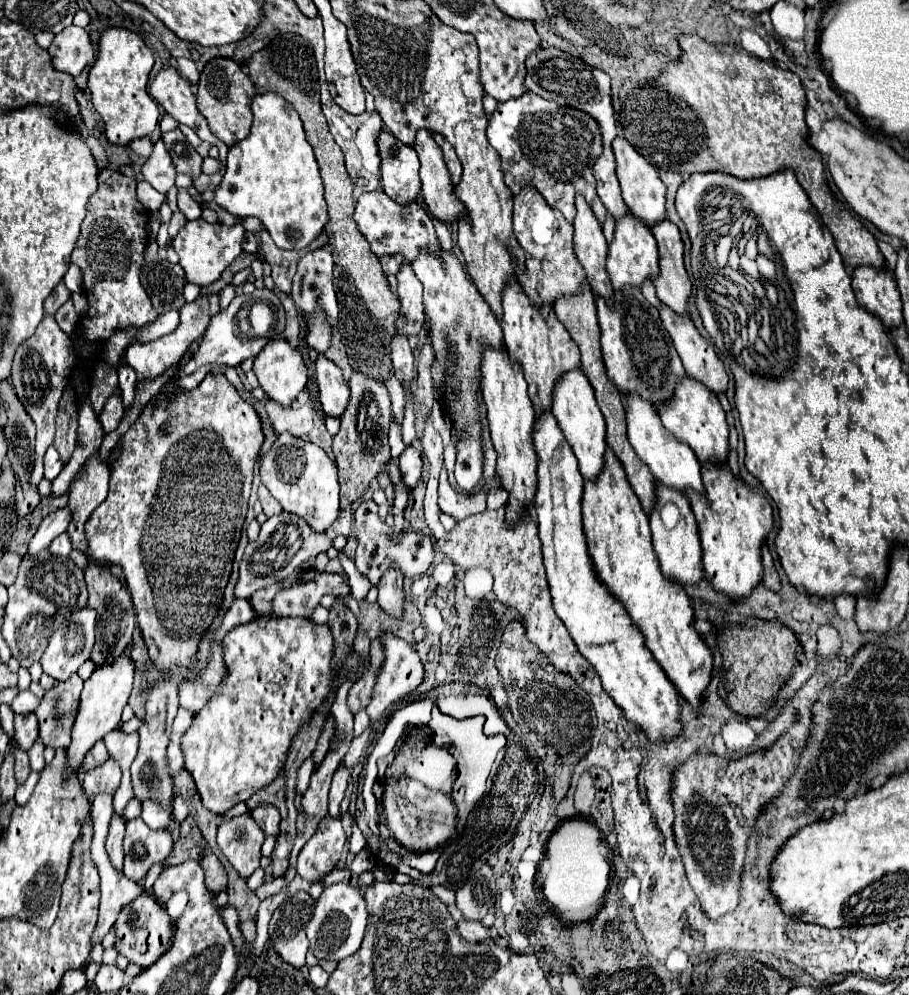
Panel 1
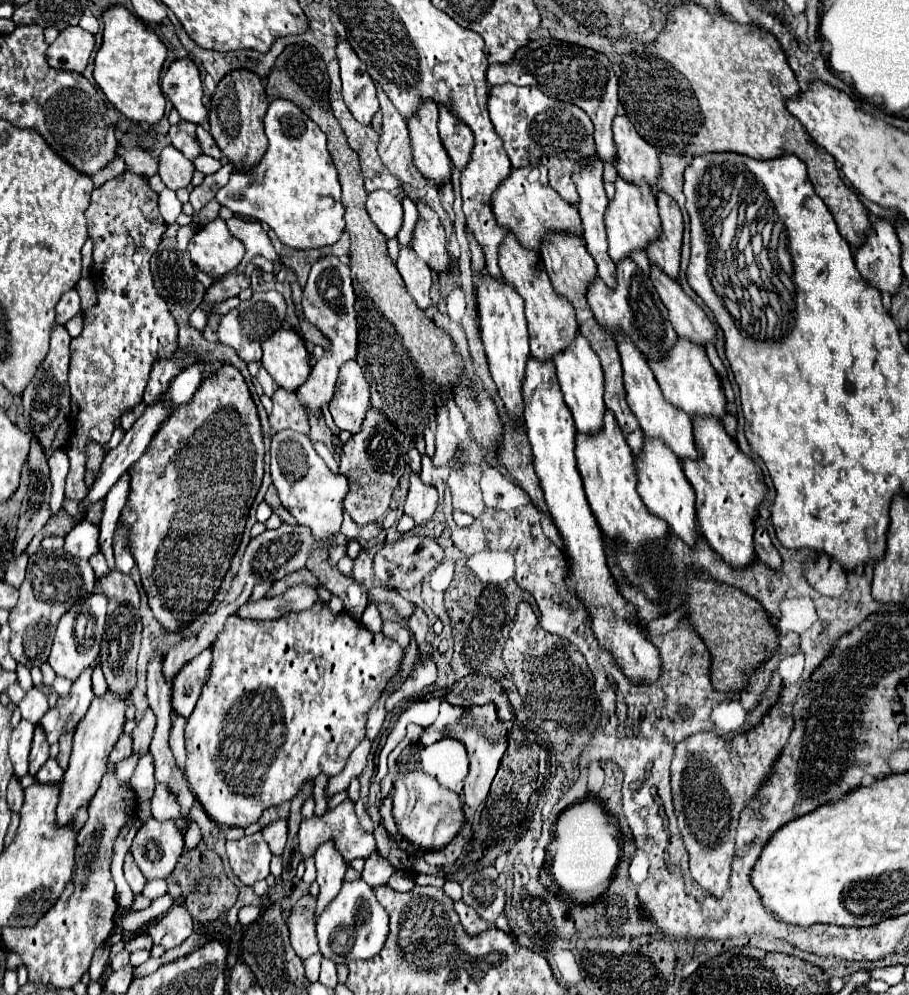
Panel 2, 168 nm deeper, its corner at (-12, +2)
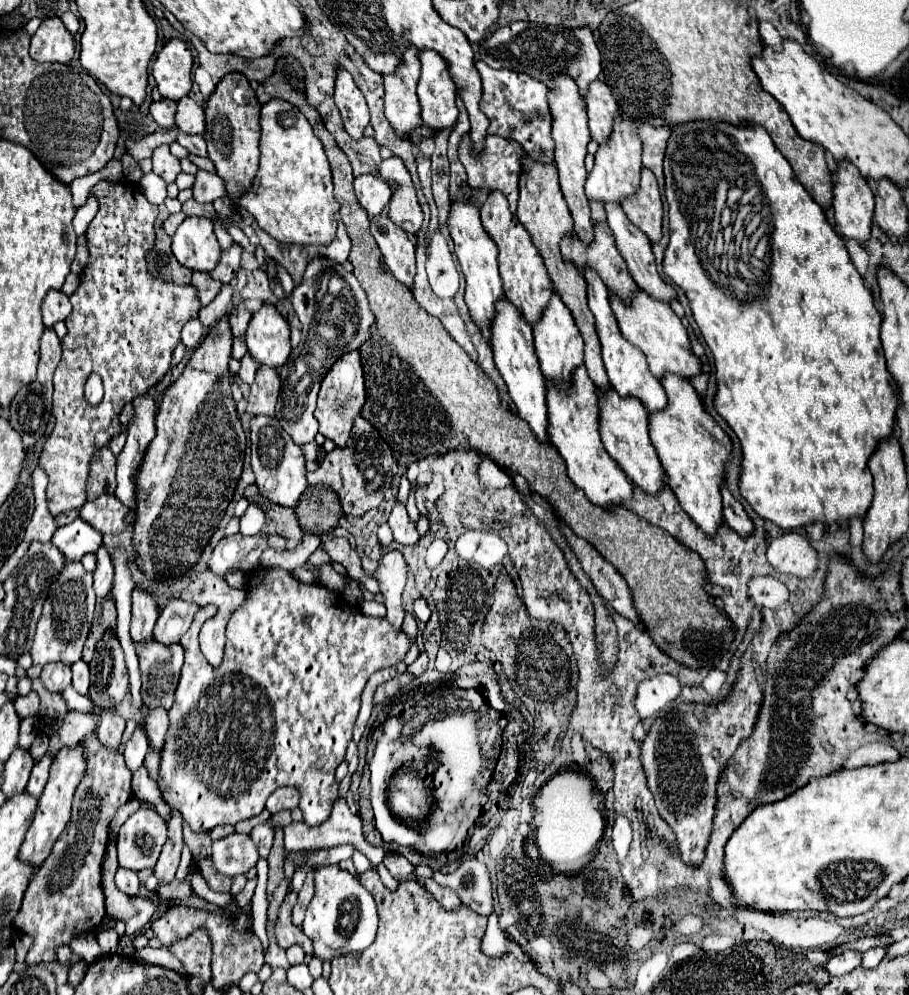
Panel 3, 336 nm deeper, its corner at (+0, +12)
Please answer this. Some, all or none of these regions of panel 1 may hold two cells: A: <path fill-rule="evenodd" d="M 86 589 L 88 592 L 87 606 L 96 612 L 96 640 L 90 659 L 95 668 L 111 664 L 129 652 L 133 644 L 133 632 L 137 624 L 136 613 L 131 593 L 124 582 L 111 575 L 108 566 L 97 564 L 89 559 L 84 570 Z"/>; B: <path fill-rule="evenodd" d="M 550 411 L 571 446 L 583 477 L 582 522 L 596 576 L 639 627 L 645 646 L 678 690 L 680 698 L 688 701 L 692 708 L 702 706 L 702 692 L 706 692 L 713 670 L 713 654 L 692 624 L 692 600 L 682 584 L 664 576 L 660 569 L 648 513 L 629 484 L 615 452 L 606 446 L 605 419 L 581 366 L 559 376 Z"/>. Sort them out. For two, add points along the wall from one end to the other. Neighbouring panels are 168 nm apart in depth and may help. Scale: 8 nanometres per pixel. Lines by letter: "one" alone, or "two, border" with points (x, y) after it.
A: one
B: two, border (606, 446), (601, 471), (594, 479), (583, 478)

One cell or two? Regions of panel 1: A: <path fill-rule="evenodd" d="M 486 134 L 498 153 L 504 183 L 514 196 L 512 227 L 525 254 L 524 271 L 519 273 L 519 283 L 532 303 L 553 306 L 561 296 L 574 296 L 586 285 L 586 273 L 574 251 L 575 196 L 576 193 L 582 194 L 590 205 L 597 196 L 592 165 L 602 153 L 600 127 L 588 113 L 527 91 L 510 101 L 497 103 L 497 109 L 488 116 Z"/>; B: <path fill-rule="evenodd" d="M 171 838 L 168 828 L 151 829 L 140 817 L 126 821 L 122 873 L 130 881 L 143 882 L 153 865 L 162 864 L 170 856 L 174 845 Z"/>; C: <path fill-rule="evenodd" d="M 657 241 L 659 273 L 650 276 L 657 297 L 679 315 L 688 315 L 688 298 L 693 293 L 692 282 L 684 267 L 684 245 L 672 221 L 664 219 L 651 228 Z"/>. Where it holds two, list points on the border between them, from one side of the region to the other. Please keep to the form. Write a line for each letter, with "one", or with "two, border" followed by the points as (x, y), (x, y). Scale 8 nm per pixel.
A: two, border (514, 196), (529, 183), (572, 224)
B: one
C: one

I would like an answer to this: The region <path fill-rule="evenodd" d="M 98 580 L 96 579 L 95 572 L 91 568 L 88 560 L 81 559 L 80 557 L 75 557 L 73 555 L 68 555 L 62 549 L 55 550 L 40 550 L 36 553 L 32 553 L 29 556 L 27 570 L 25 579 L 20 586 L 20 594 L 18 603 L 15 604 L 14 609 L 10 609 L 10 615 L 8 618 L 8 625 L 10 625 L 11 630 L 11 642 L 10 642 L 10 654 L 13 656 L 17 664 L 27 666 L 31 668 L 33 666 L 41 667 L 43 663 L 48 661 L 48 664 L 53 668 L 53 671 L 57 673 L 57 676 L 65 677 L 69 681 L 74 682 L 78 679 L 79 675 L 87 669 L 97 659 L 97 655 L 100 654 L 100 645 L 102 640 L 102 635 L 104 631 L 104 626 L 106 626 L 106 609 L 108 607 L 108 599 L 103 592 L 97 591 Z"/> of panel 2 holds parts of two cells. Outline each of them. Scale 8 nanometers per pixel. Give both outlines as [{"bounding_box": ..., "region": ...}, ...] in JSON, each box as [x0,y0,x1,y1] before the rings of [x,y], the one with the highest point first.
[{"bounding_box":[8,549,98,668],"region":[[[62,549],[40,550],[29,556],[25,579],[20,586],[20,594],[18,603],[14,609],[10,609],[8,625],[11,630],[10,654],[13,656],[17,664],[31,668],[33,666],[41,667],[43,663],[48,661],[49,654],[53,647],[55,632],[59,620],[70,611],[71,607],[78,606],[85,599],[89,598],[92,593],[97,591],[98,580],[95,572],[91,568],[88,560],[68,555]]]},{"bounding_box":[48,591,107,682],"region":[[[96,591],[85,601],[78,603],[78,606],[71,607],[70,611],[67,611],[66,615],[59,620],[48,659],[48,664],[57,676],[74,682],[84,669],[87,669],[97,659],[97,655],[100,654],[104,626],[106,626],[107,607],[107,596],[103,592]]]}]

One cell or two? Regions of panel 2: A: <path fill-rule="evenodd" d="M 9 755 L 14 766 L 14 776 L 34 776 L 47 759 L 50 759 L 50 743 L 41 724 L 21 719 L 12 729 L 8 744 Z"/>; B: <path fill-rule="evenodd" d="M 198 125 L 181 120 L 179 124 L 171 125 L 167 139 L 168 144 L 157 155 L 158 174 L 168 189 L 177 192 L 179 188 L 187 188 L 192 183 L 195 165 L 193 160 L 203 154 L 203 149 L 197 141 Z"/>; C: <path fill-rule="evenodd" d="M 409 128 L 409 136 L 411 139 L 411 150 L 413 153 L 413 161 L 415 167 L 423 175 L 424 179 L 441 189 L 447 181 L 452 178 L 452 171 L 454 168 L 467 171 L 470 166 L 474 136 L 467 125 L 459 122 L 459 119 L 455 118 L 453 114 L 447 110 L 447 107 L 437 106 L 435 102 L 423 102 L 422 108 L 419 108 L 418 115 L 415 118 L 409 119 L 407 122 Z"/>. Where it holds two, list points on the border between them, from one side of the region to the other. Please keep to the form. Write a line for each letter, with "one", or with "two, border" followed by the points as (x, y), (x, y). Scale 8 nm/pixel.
A: two, border (34, 724), (28, 755), (29, 773)
B: two, border (168, 144), (177, 148), (192, 162)
C: two, border (438, 106), (438, 134), (446, 154), (454, 167)

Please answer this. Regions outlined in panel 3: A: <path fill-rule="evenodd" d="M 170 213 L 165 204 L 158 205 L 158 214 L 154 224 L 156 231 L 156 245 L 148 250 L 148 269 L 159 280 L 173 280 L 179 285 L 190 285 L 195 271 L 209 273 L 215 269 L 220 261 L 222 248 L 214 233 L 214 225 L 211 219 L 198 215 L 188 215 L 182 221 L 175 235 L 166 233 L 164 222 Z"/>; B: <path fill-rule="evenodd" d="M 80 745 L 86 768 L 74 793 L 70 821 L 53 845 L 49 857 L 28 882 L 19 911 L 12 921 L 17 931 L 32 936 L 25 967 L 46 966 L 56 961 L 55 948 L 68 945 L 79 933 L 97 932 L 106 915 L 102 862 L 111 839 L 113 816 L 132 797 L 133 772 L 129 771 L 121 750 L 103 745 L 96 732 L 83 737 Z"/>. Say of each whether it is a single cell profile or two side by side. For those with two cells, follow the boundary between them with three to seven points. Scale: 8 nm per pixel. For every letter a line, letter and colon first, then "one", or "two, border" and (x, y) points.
A: two, border (172, 236), (172, 254), (181, 264), (194, 271)
B: one

